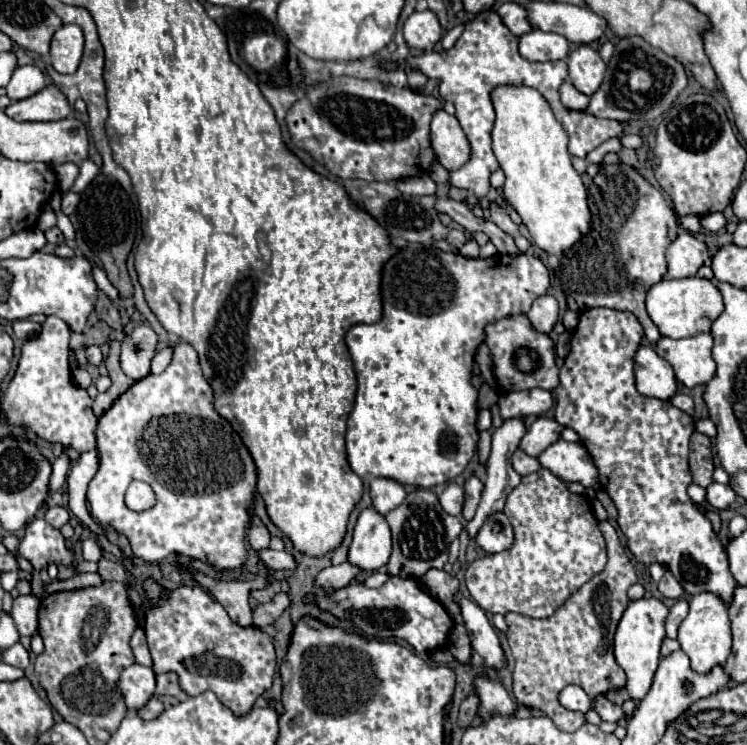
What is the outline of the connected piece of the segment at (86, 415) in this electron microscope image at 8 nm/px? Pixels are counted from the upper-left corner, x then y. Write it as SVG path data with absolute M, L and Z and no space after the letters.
M50 315L44 321L42 331L24 343L16 375L4 393L2 413L10 423L26 425L36 435L52 443L74 447L76 451L82 453L96 447L98 419L92 413L92 399L88 397L86 389L78 387L70 375L68 365L70 333L72 331L62 319Z

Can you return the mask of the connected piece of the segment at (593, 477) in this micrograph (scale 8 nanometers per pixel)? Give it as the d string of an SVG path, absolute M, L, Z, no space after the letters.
M564 439L552 443L544 453L538 455L542 467L550 469L562 481L578 481L585 488L601 489L598 469L592 463L590 453L580 443L568 443Z

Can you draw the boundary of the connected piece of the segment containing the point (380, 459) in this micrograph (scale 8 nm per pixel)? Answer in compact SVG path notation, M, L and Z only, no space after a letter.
M410 243L406 249L400 249L398 255L394 255L382 271L382 301L384 301L384 313L378 323L372 325L354 325L346 333L346 345L352 355L356 379L358 379L358 391L356 391L356 401L354 409L348 417L348 427L346 427L346 457L352 467L352 471L360 477L374 475L374 477L386 477L394 479L400 485L414 485L414 487L434 487L440 483L448 483L454 477L458 477L468 461L476 453L476 443L478 443L478 431L476 431L476 417L478 417L478 391L472 387L472 365L474 365L474 355L486 339L486 323L494 323L502 317L508 315L520 315L528 313L532 303L540 297L546 295L546 289L550 285L550 271L548 267L534 255L530 253L520 253L520 255L494 255L488 259L470 259L460 253L444 253L440 249L420 245L420 243Z

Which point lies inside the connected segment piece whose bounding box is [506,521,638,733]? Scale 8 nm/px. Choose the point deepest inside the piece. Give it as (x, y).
(575, 646)

